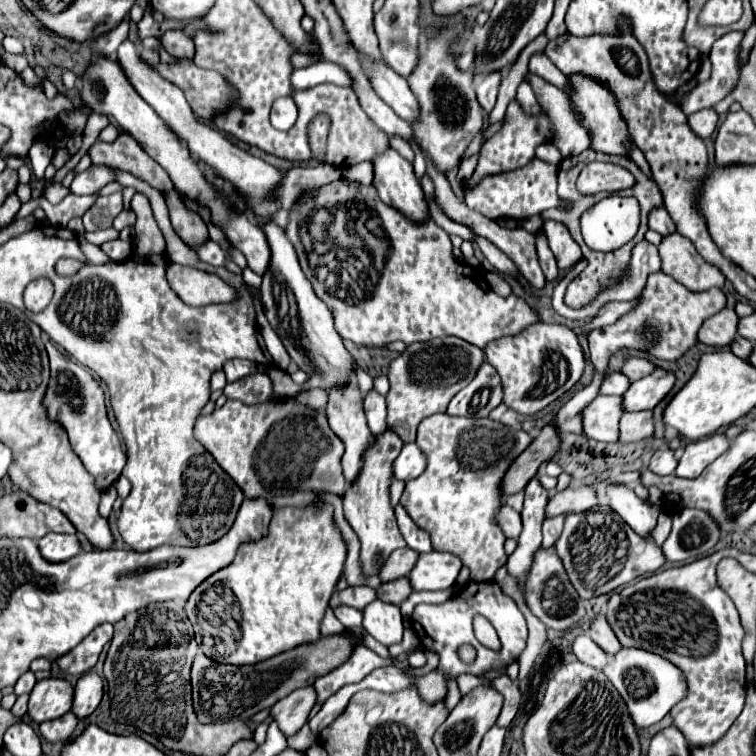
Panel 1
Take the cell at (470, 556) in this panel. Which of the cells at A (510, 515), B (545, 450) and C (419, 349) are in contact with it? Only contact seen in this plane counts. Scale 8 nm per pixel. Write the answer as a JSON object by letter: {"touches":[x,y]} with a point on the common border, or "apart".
{"A":{"touches":[497,524]},"B":{"touches":[509,467]},"C":{"touches":[425,418]}}

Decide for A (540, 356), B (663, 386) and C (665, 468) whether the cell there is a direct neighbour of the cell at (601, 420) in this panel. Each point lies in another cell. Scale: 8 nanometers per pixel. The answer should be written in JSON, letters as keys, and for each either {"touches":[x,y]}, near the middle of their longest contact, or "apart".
{"A":"apart","B":{"touches":[621,404]},"C":"apart"}

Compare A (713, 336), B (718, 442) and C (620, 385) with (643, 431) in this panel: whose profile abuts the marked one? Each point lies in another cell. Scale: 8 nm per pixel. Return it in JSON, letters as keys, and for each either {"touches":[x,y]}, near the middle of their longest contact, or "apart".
{"A":"apart","B":"apart","C":"apart"}

